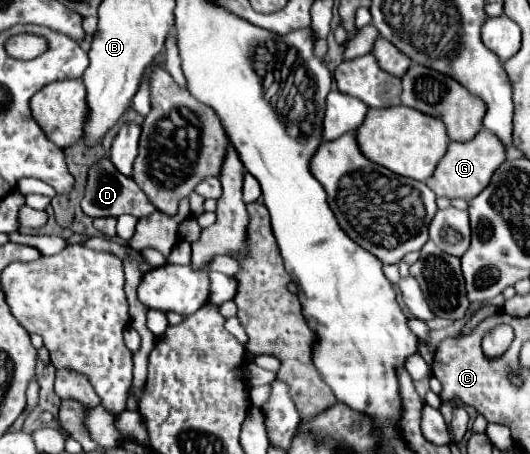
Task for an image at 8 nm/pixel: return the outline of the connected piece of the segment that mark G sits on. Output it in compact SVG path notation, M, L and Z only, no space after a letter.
M483 129L477 133L477 137L473 137L467 143L451 143L445 157L439 161L433 177L427 181L429 189L433 189L433 193L437 197L447 197L447 199L473 199L477 197L487 183L491 181L491 175L499 169L499 165L507 159L507 149L505 145L501 145L499 137L493 135L491 131Z

